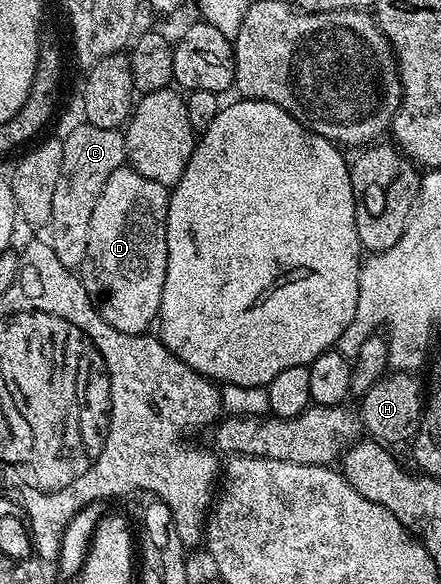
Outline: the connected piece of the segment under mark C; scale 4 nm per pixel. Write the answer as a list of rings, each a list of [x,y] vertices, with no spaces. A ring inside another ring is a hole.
[[[80,123],[75,130],[72,131],[68,137],[62,138],[63,142],[63,158],[61,159],[61,175],[57,179],[57,191],[53,191],[53,211],[51,212],[51,220],[49,222],[49,240],[53,247],[54,253],[57,255],[57,259],[61,259],[61,263],[65,263],[65,267],[75,269],[76,267],[82,266],[83,262],[87,259],[87,248],[89,247],[89,222],[87,217],[93,217],[93,215],[87,215],[87,211],[93,211],[93,207],[97,207],[97,199],[101,195],[101,191],[105,187],[105,179],[109,179],[109,175],[113,175],[113,171],[124,168],[125,162],[127,161],[127,148],[123,142],[123,133],[119,129],[106,129],[105,127],[93,127],[86,123]]]

